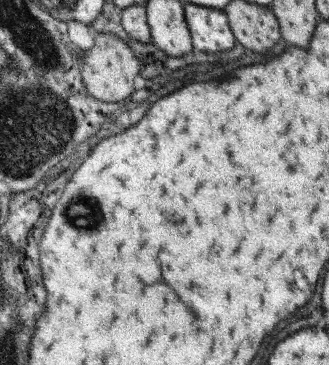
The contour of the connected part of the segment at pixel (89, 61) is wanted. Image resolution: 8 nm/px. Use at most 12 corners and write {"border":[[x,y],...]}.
{"border":[[94,33],[83,83],[101,101],[135,91],[141,65],[113,33]]}

